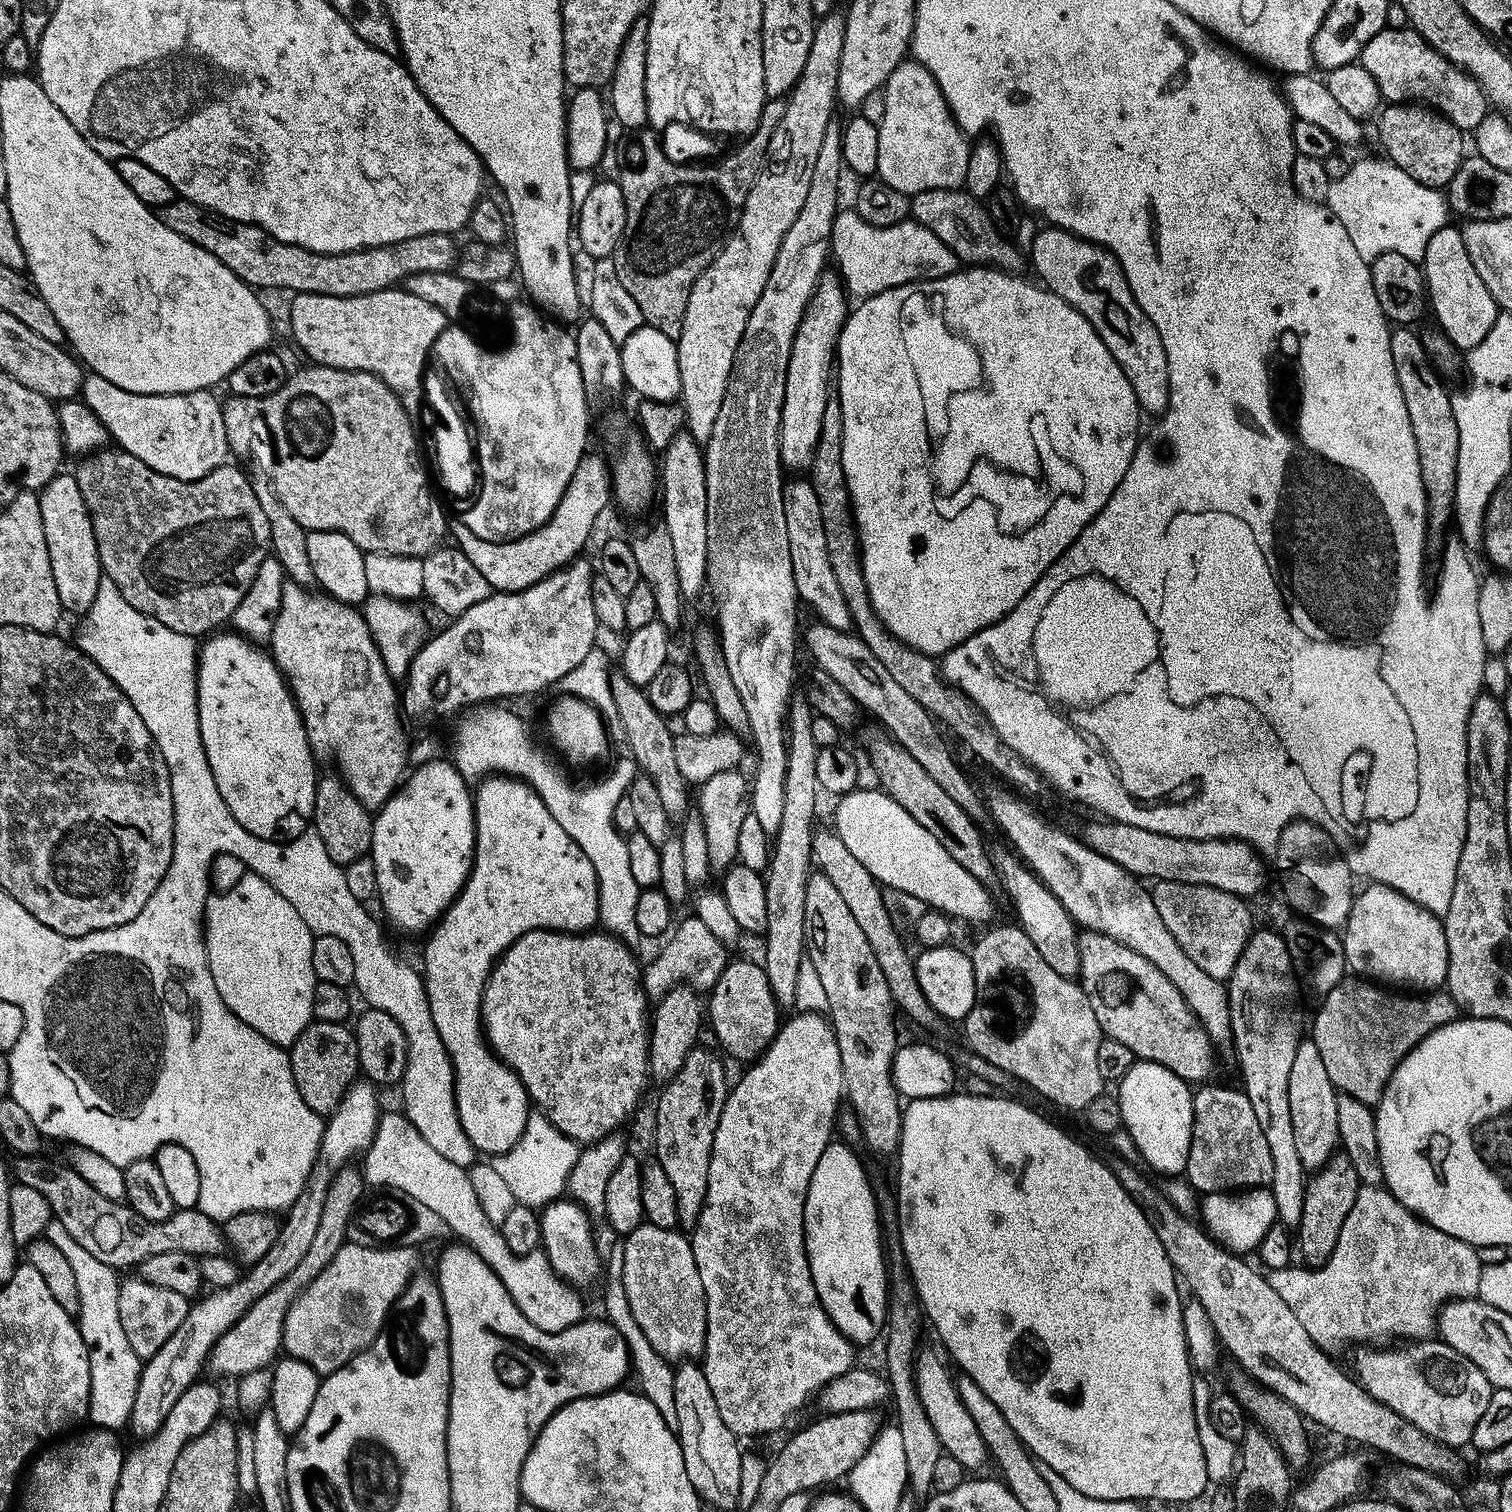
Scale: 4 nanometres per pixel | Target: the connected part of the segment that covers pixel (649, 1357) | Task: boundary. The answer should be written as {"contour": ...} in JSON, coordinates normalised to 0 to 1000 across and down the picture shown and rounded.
{"contour":[[[405,840],[405,842],[403,843],[402,850],[399,852],[399,868],[399,870],[402,875],[410,880],[415,891],[417,905],[419,910],[421,907],[421,913],[423,915],[423,920],[428,926],[433,927],[435,935],[438,935],[438,940],[440,940],[440,943],[443,943],[444,947],[448,948],[448,933],[446,933],[445,903],[442,900],[438,899],[435,896],[435,893],[433,893],[433,890],[430,890],[427,882],[425,882],[425,880],[422,880],[422,874],[419,874],[419,869],[417,869],[417,861],[414,861],[414,853],[411,851],[411,845],[409,841],[407,840]]]}

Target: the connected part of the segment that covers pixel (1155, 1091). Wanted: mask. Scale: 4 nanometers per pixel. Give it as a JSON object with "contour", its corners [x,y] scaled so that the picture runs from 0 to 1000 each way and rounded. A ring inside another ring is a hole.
{"contour":[[[751,701],[741,714],[739,727],[743,745],[753,758],[754,767],[770,775],[771,778],[780,778],[783,775],[788,752],[788,723],[786,715],[779,713],[771,705],[760,701]]]}

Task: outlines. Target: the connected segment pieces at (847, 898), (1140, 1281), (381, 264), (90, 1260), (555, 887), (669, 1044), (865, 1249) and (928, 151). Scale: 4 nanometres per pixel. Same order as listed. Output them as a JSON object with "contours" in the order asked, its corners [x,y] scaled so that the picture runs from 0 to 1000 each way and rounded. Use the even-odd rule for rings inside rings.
{"contours":[[[[548,547],[539,548],[536,557],[536,571],[543,578],[548,580],[554,589],[558,595],[560,599],[562,601],[562,604],[567,608],[567,612],[572,618],[576,628],[579,630],[581,634],[581,639],[583,641],[583,644],[586,646],[586,649],[589,653],[589,657],[592,666],[608,679],[612,679],[615,675],[618,675],[620,671],[614,663],[612,663],[612,658],[610,657],[609,653],[607,652],[606,640],[604,633],[601,632],[587,603],[587,601],[583,593],[583,585],[577,581],[570,570],[565,567],[560,562],[554,551]]],[[[628,724],[628,724],[626,724],[626,725],[625,725],[625,726],[624,726],[624,728],[623,728],[623,729],[620,729],[620,728],[619,728],[619,728],[618,728],[618,727],[601,727],[601,728],[601,728],[601,728],[600,728],[600,730],[599,730],[599,732],[599,732],[599,733],[598,733],[598,733],[597,733],[597,737],[598,737],[598,741],[597,741],[597,742],[597,742],[597,750],[596,750],[596,751],[595,751],[595,761],[595,761],[595,763],[594,763],[594,768],[595,768],[595,767],[595,767],[595,771],[594,771],[594,771],[593,771],[593,772],[593,772],[593,786],[592,786],[592,785],[591,785],[591,796],[592,796],[592,797],[593,797],[593,806],[593,806],[593,808],[594,808],[594,809],[595,809],[595,810],[595,810],[595,821],[596,821],[596,821],[597,821],[597,827],[597,827],[597,827],[598,827],[598,835],[599,835],[599,836],[600,836],[600,837],[601,837],[601,843],[601,843],[601,844],[603,844],[603,845],[603,845],[603,849],[604,849],[604,851],[604,851],[604,851],[606,851],[606,858],[606,858],[606,860],[608,860],[608,861],[608,861],[608,864],[609,864],[609,866],[610,866],[610,868],[610,868],[610,870],[611,870],[611,870],[612,870],[612,871],[612,871],[612,873],[613,873],[613,875],[614,875],[614,873],[614,873],[614,874],[615,874],[615,875],[616,875],[616,876],[617,876],[617,877],[618,877],[618,878],[619,878],[619,881],[620,881],[620,882],[620,882],[620,883],[622,883],[622,886],[622,886],[622,888],[623,888],[623,888],[624,888],[624,892],[625,892],[625,892],[624,892],[624,892],[624,892],[624,894],[624,894],[624,894],[625,894],[625,895],[626,895],[626,896],[627,896],[627,897],[628,897],[628,897],[628,897],[628,899],[629,899],[629,897],[628,897],[628,896],[630,896],[630,899],[630,899],[630,900],[630,900],[630,899],[629,899],[629,901],[630,901],[630,902],[630,902],[630,903],[632,903],[632,902],[631,902],[631,901],[632,901],[632,902],[633,902],[633,903],[634,903],[634,904],[635,904],[635,905],[634,905],[634,907],[635,907],[635,907],[636,907],[636,908],[637,908],[637,909],[639,909],[639,910],[641,910],[641,911],[642,911],[642,911],[644,911],[644,914],[647,914],[647,917],[647,917],[647,918],[648,918],[648,919],[649,919],[649,922],[652,922],[652,925],[655,925],[655,927],[657,927],[657,930],[660,930],[660,933],[663,933],[663,938],[665,938],[665,940],[668,940],[668,943],[671,943],[671,948],[673,948],[673,951],[674,951],[674,952],[675,952],[675,953],[676,953],[676,954],[677,954],[677,954],[677,954],[677,956],[678,956],[678,958],[679,958],[679,958],[680,958],[680,960],[681,960],[681,960],[681,960],[681,961],[682,961],[682,962],[683,962],[683,963],[683,963],[683,964],[685,964],[685,965],[685,965],[685,966],[688,966],[688,966],[689,966],[689,967],[692,967],[692,968],[692,968],[692,969],[694,969],[694,970],[694,970],[694,972],[700,972],[700,975],[702,975],[702,978],[705,978],[705,980],[708,980],[708,983],[710,983],[710,985],[716,985],[716,988],[721,988],[721,991],[729,991],[729,991],[729,991],[729,992],[753,992],[753,993],[755,993],[755,993],[760,993],[760,993],[759,993],[759,992],[788,992],[788,991],[790,991],[790,991],[790,991],[790,989],[794,989],[794,989],[795,989],[795,989],[794,989],[794,990],[796,990],[796,989],[796,989],[796,989],[797,989],[797,987],[798,987],[798,985],[798,985],[798,984],[799,984],[799,983],[800,983],[800,981],[800,981],[800,979],[800,979],[800,978],[799,978],[799,973],[798,973],[798,972],[798,972],[798,964],[797,964],[797,964],[796,964],[796,960],[796,960],[796,959],[795,959],[795,954],[794,954],[794,953],[794,953],[794,952],[793,952],[793,951],[792,951],[792,943],[792,943],[792,942],[791,942],[791,922],[790,922],[790,920],[790,920],[790,915],[789,915],[789,915],[788,915],[788,910],[789,910],[789,911],[790,911],[790,905],[789,905],[789,903],[788,903],[788,901],[788,901],[788,901],[787,901],[787,898],[786,898],[786,897],[786,897],[786,891],[785,891],[785,890],[784,890],[784,882],[784,882],[784,882],[783,882],[783,862],[782,862],[782,862],[782,862],[782,859],[781,859],[781,860],[780,860],[780,852],[781,852],[781,850],[780,850],[780,849],[780,849],[780,849],[779,849],[779,845],[778,845],[778,843],[778,843],[778,841],[777,841],[777,840],[776,840],[776,839],[775,839],[775,835],[774,835],[774,835],[774,835],[774,832],[771,832],[771,827],[769,827],[769,821],[766,821],[766,816],[765,816],[765,815],[764,815],[764,815],[763,815],[763,811],[763,811],[763,810],[762,810],[762,810],[761,810],[761,809],[761,809],[761,808],[759,808],[759,806],[759,806],[759,806],[758,806],[758,803],[757,803],[757,802],[757,802],[757,802],[756,802],[756,800],[755,800],[755,800],[754,800],[754,796],[753,796],[753,794],[752,794],[752,794],[751,794],[751,793],[750,793],[750,792],[749,792],[749,792],[749,792],[749,790],[748,790],[748,790],[747,790],[747,788],[745,788],[745,787],[744,787],[744,786],[743,786],[743,782],[742,782],[742,781],[741,781],[741,780],[741,780],[741,780],[740,780],[740,779],[739,779],[739,778],[738,778],[738,777],[737,777],[737,776],[737,776],[737,776],[736,776],[736,775],[735,775],[735,774],[735,774],[735,772],[733,772],[733,771],[733,771],[733,770],[732,770],[732,769],[731,769],[731,770],[729,770],[729,769],[729,769],[729,768],[728,768],[728,767],[727,767],[727,766],[726,766],[726,765],[725,765],[725,765],[724,765],[724,763],[724,763],[724,763],[722,763],[722,762],[722,762],[722,761],[721,761],[721,760],[720,760],[720,759],[719,759],[719,758],[718,758],[718,757],[717,757],[717,757],[714,757],[714,755],[713,755],[713,755],[712,755],[712,754],[711,754],[711,753],[710,753],[710,752],[709,752],[709,751],[708,751],[708,750],[708,750],[708,749],[706,749],[706,749],[703,749],[703,747],[702,747],[702,747],[701,747],[701,746],[700,746],[700,745],[700,745],[700,744],[698,744],[698,743],[698,743],[698,742],[697,742],[697,741],[696,741],[696,741],[692,741],[692,739],[692,739],[692,739],[690,739],[690,738],[690,738],[690,737],[689,737],[689,736],[688,736],[688,735],[687,735],[687,735],[688,735],[688,734],[686,734],[686,733],[685,733],[685,733],[685,733],[685,732],[683,732],[683,731],[681,731],[681,731],[680,731],[680,730],[679,730],[679,729],[677,729],[677,729],[675,729],[675,728],[675,728],[675,728],[674,728],[674,727],[672,727],[672,726],[669,726],[669,727],[669,727],[669,728],[666,728],[666,726],[667,726],[667,725],[666,725],[666,724],[664,724],[664,724],[655,724],[655,724],[657,724],[657,725],[632,725],[632,724],[633,724],[633,724]]],[[[117,131],[113,135],[108,136],[107,145],[110,149],[112,149],[112,152],[115,152],[115,155],[120,155],[120,157],[128,160],[128,163],[134,163],[134,165],[142,168],[142,171],[144,171],[144,173],[147,173],[150,177],[155,179],[155,181],[157,181],[157,184],[160,184],[170,192],[188,190],[190,194],[202,193],[214,196],[241,196],[267,188],[267,186],[274,181],[300,179],[303,174],[303,163],[302,164],[301,160],[299,159],[301,158],[295,153],[276,155],[274,157],[269,157],[263,161],[239,164],[237,167],[224,167],[223,169],[220,169],[217,167],[206,167],[200,163],[184,160],[184,157],[181,157],[178,153],[171,149],[146,143],[138,138],[127,135],[121,131]]],[[[35,806],[34,809],[30,811],[29,817],[44,829],[44,833],[46,834],[46,838],[49,839],[49,846],[52,848],[52,858],[53,859],[53,867],[52,868],[52,878],[56,889],[58,892],[60,898],[60,922],[60,929],[58,931],[58,939],[64,944],[69,944],[71,946],[80,946],[79,944],[84,944],[85,938],[88,933],[89,923],[91,922],[91,914],[93,913],[93,906],[94,900],[91,896],[89,896],[89,892],[86,890],[86,887],[83,885],[83,880],[81,880],[81,872],[78,872],[78,856],[81,849],[77,839],[70,837],[70,835],[65,835],[62,829],[58,827],[54,827],[52,821],[49,821],[46,810],[41,808]]],[[[325,512],[317,519],[317,522],[313,524],[313,534],[315,536],[315,565],[312,567],[312,575],[310,577],[310,582],[307,585],[302,596],[294,603],[294,605],[288,609],[285,614],[283,622],[280,624],[280,653],[280,658],[283,659],[284,663],[284,671],[287,673],[287,679],[294,690],[294,694],[296,695],[296,700],[299,702],[299,710],[302,712],[302,733],[303,739],[306,742],[306,747],[308,753],[313,757],[315,763],[320,763],[323,762],[323,765],[332,765],[336,762],[345,753],[347,745],[351,737],[351,728],[349,722],[347,721],[347,717],[335,706],[333,702],[328,699],[328,696],[323,692],[321,686],[317,673],[317,659],[320,658],[320,651],[323,650],[323,644],[325,642],[327,634],[333,632],[333,629],[341,623],[343,620],[349,616],[356,616],[358,615],[364,615],[366,616],[378,616],[383,618],[395,613],[397,608],[396,604],[396,586],[394,583],[393,573],[390,571],[390,567],[383,562],[380,555],[374,552],[369,544],[364,540],[364,536],[362,536],[358,528],[354,523],[349,520],[349,518],[344,515],[339,515],[338,513],[333,512]]],[[[448,652],[436,659],[435,665],[430,672],[430,685],[429,687],[429,711],[435,718],[438,718],[451,708],[454,697],[461,692],[463,685],[463,677],[466,677],[467,667],[460,659],[461,654],[458,652]]],[[[560,756],[548,757],[546,761],[544,761],[544,766],[541,766],[541,771],[538,771],[538,779],[536,779],[532,798],[532,823],[536,843],[538,845],[538,853],[550,872],[550,876],[566,890],[575,888],[581,881],[583,883],[587,867],[587,840],[581,791],[579,788],[577,789],[571,769]]],[[[598,40],[584,58],[586,75],[580,83],[581,118],[601,130],[616,125],[636,125],[639,118],[642,95],[630,78],[620,53],[612,44]]]]}

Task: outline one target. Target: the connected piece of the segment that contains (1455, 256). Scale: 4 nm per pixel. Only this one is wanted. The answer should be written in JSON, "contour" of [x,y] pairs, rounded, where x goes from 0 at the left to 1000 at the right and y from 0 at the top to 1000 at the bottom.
{"contour":[[[960,150],[952,151],[948,157],[946,157],[942,166],[940,179],[946,206],[947,204],[950,206],[949,214],[964,231],[970,231],[978,229],[978,226],[985,221],[985,216],[988,216],[991,203],[970,169],[966,151]]]}

